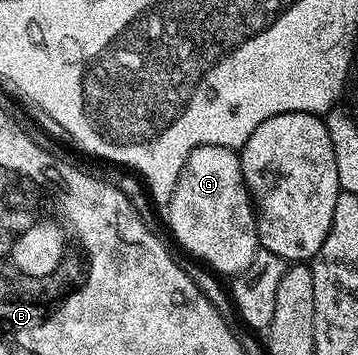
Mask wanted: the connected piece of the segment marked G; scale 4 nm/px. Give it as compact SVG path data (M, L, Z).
M200 146L191 150L184 162L184 169L180 171L180 179L176 181L176 189L172 192L172 215L168 218L172 225L172 234L194 257L201 258L206 265L213 266L220 274L235 276L241 270L248 269L258 253L254 206L253 203L252 206L248 203L248 198L250 199L250 191L244 185L244 178L240 174L239 157L229 147Z

